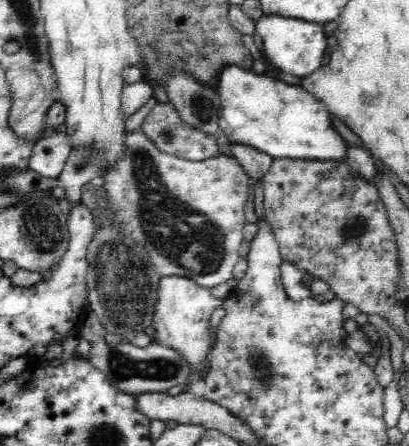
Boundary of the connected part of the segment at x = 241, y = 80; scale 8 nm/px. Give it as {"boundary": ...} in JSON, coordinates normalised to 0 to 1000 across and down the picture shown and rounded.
{"boundary":[[[579,148],[545,155],[535,173],[540,249],[533,271],[533,298],[553,303],[565,321],[619,330],[667,354],[707,359],[795,359],[844,363],[856,332],[836,305],[809,278],[809,253],[765,211],[746,204],[733,191],[699,188],[650,164],[626,164]]]}

